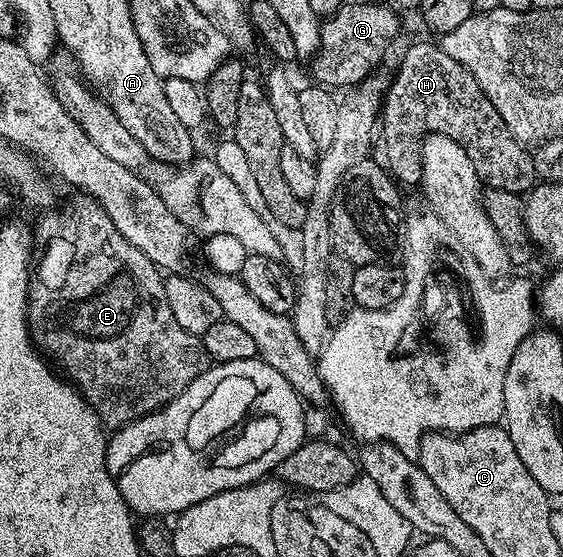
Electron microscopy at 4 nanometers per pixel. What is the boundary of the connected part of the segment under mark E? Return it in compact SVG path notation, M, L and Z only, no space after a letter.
M77 196L77 199L69 206L69 214L65 210L57 209L50 209L46 213L50 214L42 220L37 234L35 230L36 245L38 242L39 245L45 247L41 250L41 259L38 262L36 259L35 265L32 267L29 280L29 333L33 339L33 345L37 347L38 351L46 359L52 360L56 369L72 382L87 399L90 408L97 413L97 419L101 422L102 427L120 428L127 425L128 422L135 421L136 418L142 418L144 414L152 414L153 411L166 406L171 400L175 400L175 396L184 392L187 384L191 384L191 380L195 380L201 373L209 369L211 359L205 350L202 339L198 335L179 328L175 316L171 316L171 304L167 304L165 278L162 271L150 258L143 256L143 252L139 252L139 248L135 248L135 244L131 244L131 240L123 237L119 228L115 228L115 224L111 224L111 216L107 216L107 212L103 212L103 208L95 199L88 196Z

